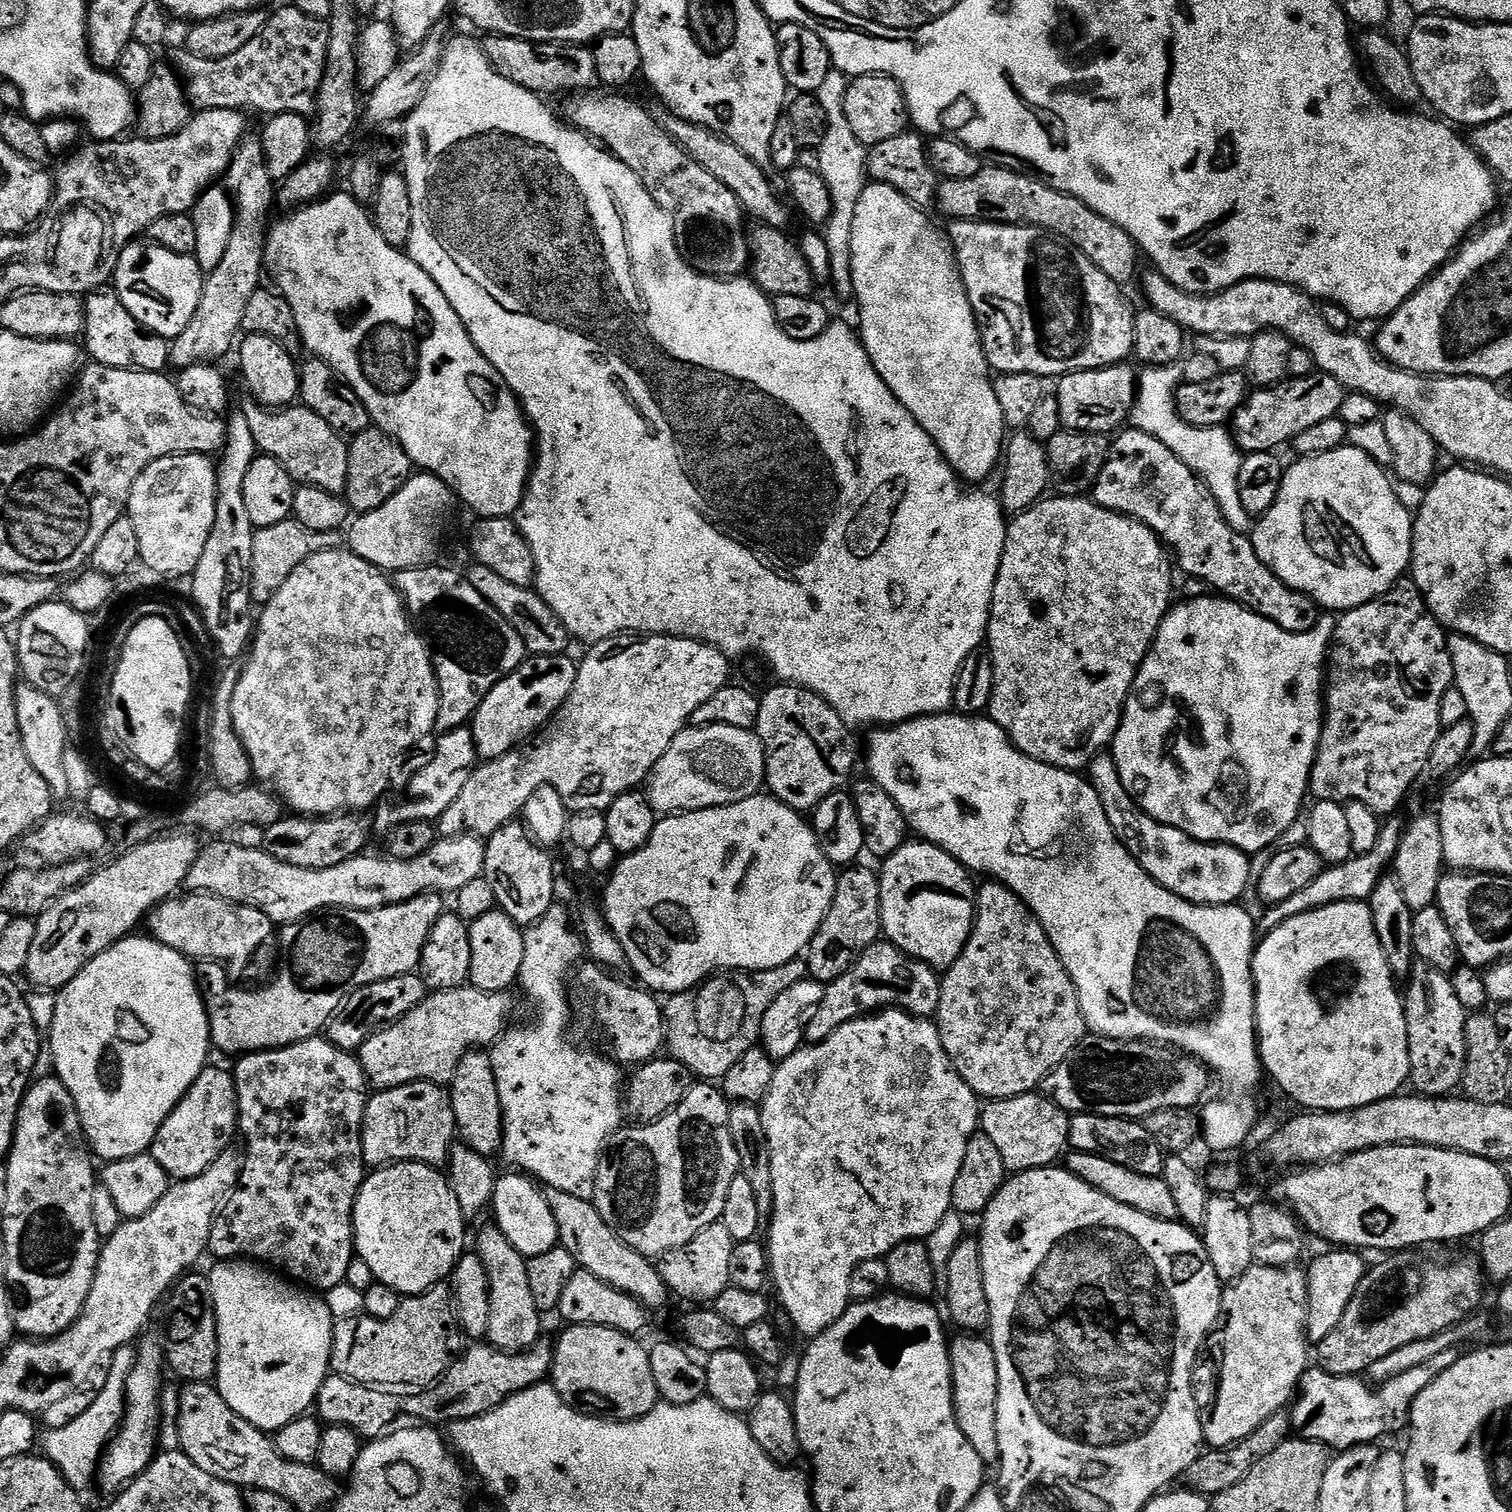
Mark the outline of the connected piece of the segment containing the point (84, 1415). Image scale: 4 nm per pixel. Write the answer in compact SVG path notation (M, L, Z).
M120 1348L111 1357L112 1369L100 1388L100 1393L92 1400L92 1405L85 1412L80 1412L69 1424L56 1428L44 1440L43 1455L56 1465L56 1469L66 1478L70 1487L77 1490L93 1487L98 1476L100 1458L108 1447L108 1441L116 1435L120 1421L124 1419L124 1383L136 1358L136 1348Z

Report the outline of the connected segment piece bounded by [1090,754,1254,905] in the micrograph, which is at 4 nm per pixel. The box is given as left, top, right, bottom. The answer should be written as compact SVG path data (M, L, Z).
M1101 754L1095 757L1090 765L1091 772L1090 783L1096 789L1100 803L1104 805L1104 813L1113 834L1155 884L1162 885L1178 898L1192 904L1236 904L1247 888L1249 891L1254 875L1245 853L1229 844L1203 844L1200 840L1192 840L1182 830L1160 824L1135 811L1132 813L1130 809L1116 804L1116 795L1121 795L1122 789L1111 755Z

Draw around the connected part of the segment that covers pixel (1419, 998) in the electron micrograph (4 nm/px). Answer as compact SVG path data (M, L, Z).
M1413 963L1407 977L1408 992L1403 993L1404 1013L1406 1014L1406 1034L1408 1035L1408 1053L1410 1054L1410 1084L1419 1095L1444 1098L1460 1088L1460 1078L1464 1073L1466 1054L1465 1028L1470 1015L1454 995L1454 986L1445 973L1432 969L1428 964Z

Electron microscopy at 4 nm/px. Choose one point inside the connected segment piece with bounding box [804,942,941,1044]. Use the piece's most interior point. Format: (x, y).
(882, 977)

